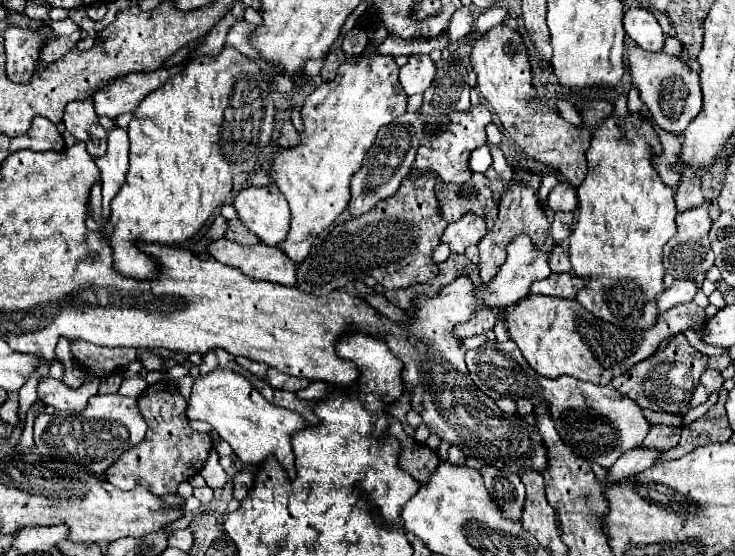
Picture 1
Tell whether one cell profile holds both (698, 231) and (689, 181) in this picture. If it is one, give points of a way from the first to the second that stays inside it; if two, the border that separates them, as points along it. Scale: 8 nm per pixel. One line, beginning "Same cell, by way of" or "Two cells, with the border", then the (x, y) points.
Two cells, with the border (678, 212), (685, 212), (685, 210), (690, 210), (696, 208), (697, 206), (704, 205)

